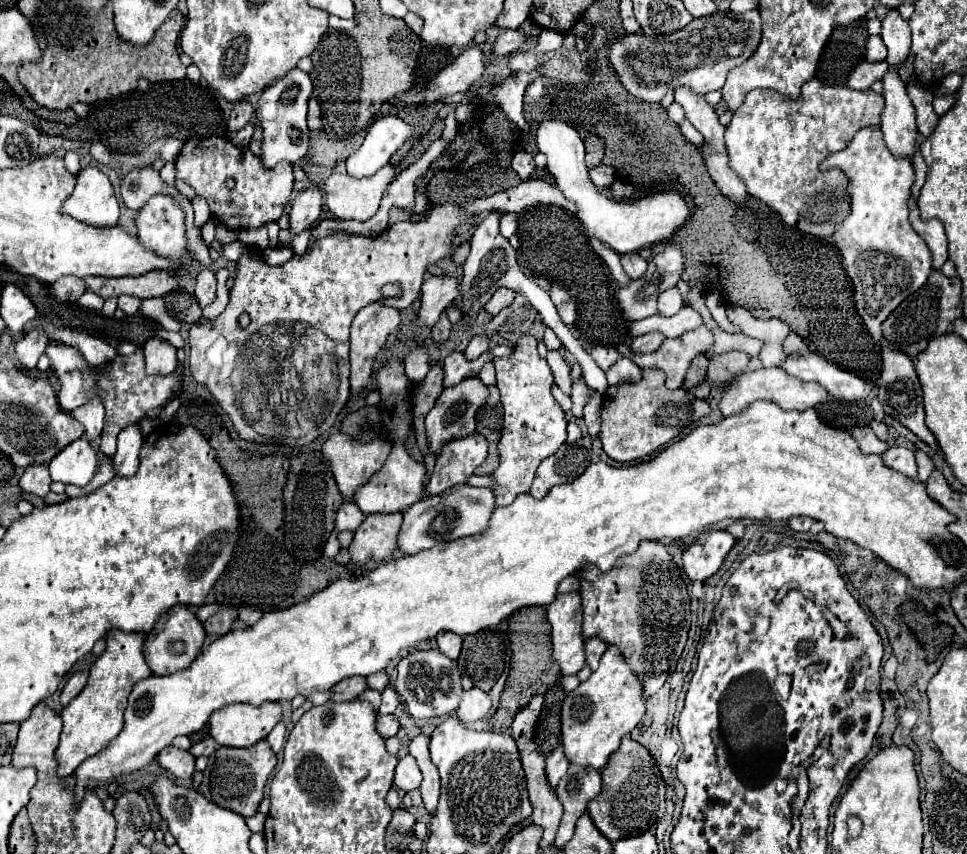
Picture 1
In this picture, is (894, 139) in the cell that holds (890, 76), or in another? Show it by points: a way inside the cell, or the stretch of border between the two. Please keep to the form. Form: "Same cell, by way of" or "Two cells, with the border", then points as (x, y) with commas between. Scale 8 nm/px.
Same cell, by way of (900, 116)

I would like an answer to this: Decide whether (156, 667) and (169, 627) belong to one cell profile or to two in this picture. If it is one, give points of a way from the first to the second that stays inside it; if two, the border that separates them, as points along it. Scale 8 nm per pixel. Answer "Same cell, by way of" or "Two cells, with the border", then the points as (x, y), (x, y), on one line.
Same cell, by way of (162, 648)

